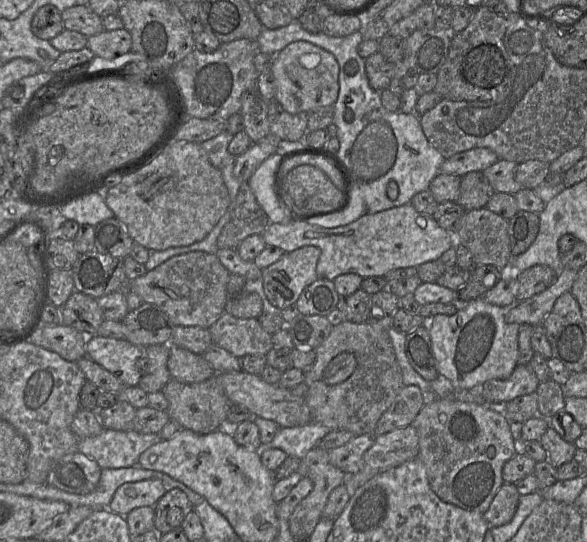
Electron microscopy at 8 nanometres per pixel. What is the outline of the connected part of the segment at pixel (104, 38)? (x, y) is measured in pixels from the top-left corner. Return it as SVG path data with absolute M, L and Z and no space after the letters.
M125 28L111 31L103 30L97 35L88 37L86 47L95 56L112 60L131 51L132 37Z

